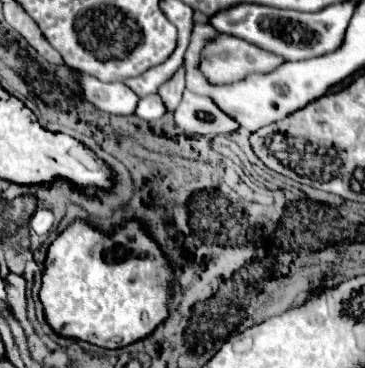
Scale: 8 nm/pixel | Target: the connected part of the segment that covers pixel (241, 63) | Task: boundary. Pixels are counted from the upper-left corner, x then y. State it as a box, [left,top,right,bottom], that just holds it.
[202,35,282,85]

